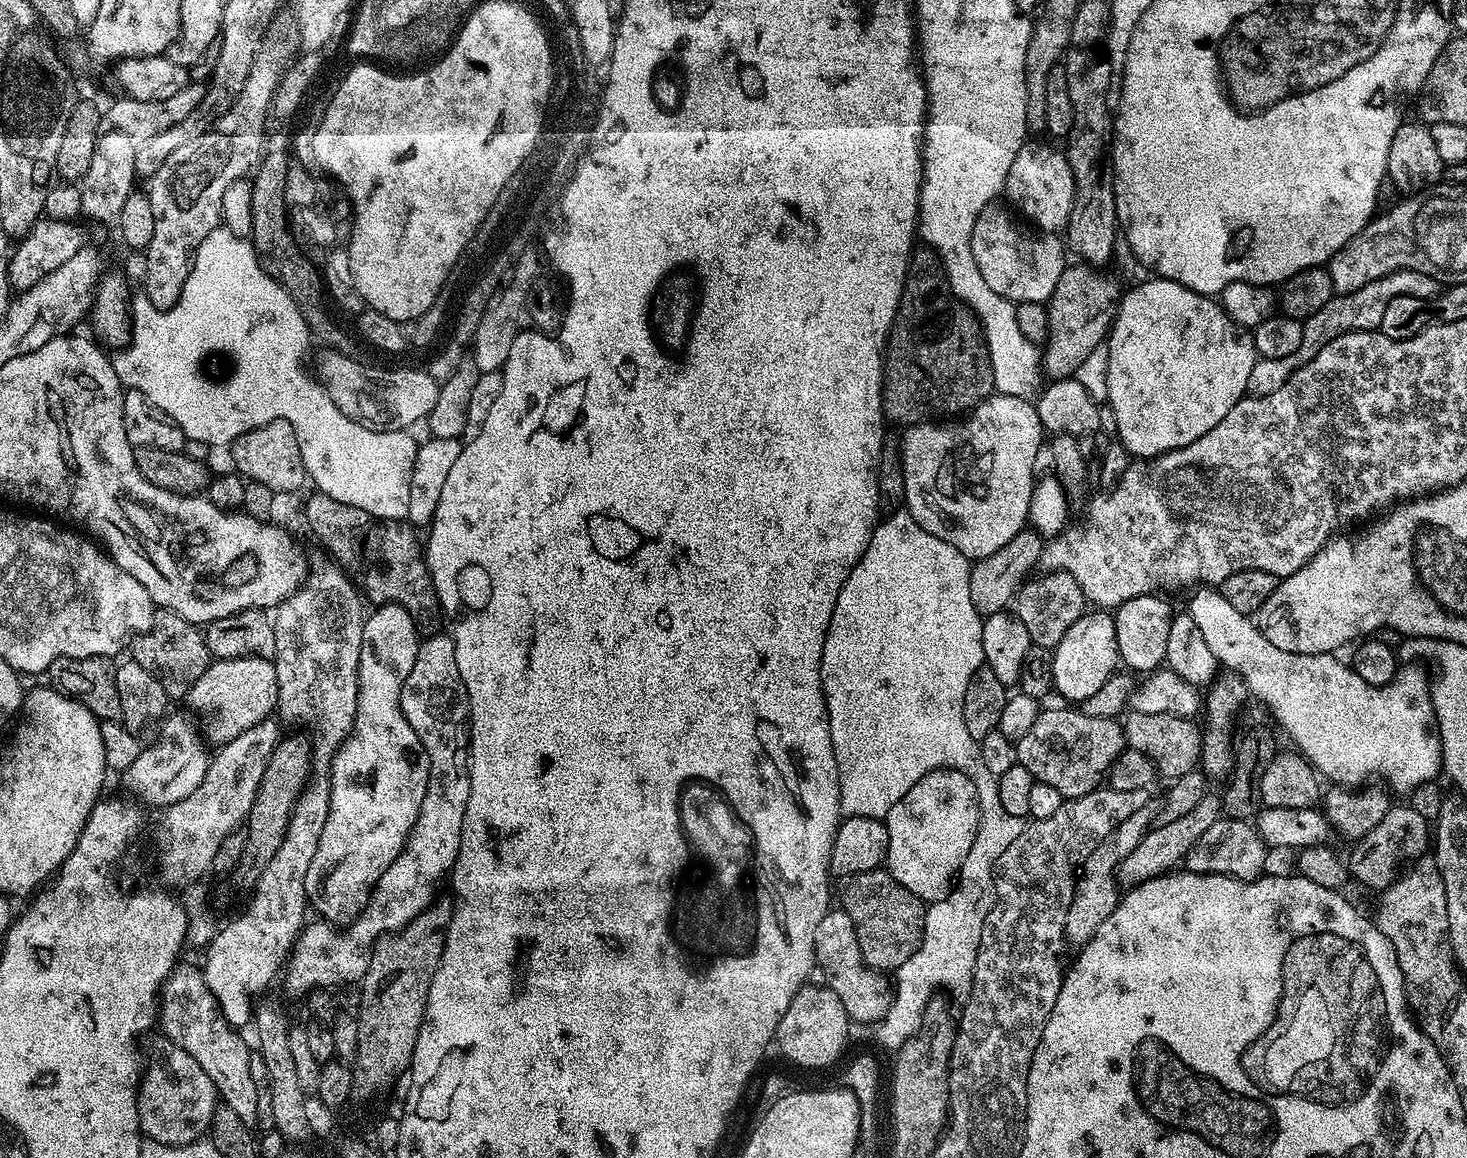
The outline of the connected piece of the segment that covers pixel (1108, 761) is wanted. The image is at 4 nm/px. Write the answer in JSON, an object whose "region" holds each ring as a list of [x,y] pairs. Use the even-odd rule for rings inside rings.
{"region":[[[1064,706],[1068,708],[1048,708],[1045,707],[1038,714],[1038,718],[1034,718],[1034,726],[1030,726],[1030,730],[1021,738],[1021,740],[1015,741],[1016,745],[1016,763],[1021,764],[1030,772],[1034,780],[1041,780],[1046,782],[1046,786],[1054,786],[1054,790],[1058,790],[1058,794],[1062,794],[1065,798],[1073,800],[1079,796],[1085,796],[1091,792],[1096,791],[1097,788],[1101,787],[1102,781],[1107,777],[1110,766],[1118,758],[1118,754],[1124,751],[1126,747],[1126,741],[1124,739],[1124,730],[1119,719],[1112,719],[1110,717],[1091,717],[1084,714],[1080,710],[1077,710],[1072,706]]]}

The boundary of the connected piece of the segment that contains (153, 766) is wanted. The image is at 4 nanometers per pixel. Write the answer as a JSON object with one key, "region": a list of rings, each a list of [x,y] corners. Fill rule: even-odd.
{"region":[[[171,716],[159,725],[160,737],[149,748],[148,745],[141,747],[138,758],[134,758],[132,765],[122,773],[125,790],[133,792],[141,805],[149,804],[157,810],[169,808],[174,802],[182,802],[182,798],[190,798],[190,794],[202,786],[210,763],[210,752],[204,749],[204,740],[191,720],[193,717]]]}

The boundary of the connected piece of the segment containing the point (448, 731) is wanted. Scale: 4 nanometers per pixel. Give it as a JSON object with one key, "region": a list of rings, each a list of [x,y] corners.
{"region":[[[428,634],[428,636],[419,641],[417,646],[417,660],[414,662],[413,669],[407,675],[405,684],[401,690],[400,709],[406,718],[406,722],[410,722],[410,726],[414,730],[414,734],[418,734],[418,738],[422,742],[422,746],[428,755],[428,765],[430,766],[430,774],[426,782],[426,798],[422,798],[422,810],[418,810],[418,818],[414,822],[412,832],[408,836],[408,841],[404,844],[404,850],[400,852],[398,858],[386,870],[386,874],[382,874],[382,878],[374,886],[372,896],[368,900],[367,906],[362,910],[362,914],[353,920],[351,924],[347,925],[345,936],[339,936],[339,931],[334,930],[333,925],[327,922],[309,923],[304,931],[300,933],[299,939],[296,941],[290,957],[286,962],[286,969],[282,974],[282,981],[284,980],[284,992],[288,996],[299,996],[304,998],[313,990],[312,988],[340,988],[343,984],[352,984],[363,981],[366,970],[370,966],[370,958],[372,957],[372,948],[376,945],[376,941],[381,940],[382,937],[387,936],[389,932],[397,932],[400,928],[405,928],[408,923],[414,918],[418,918],[418,914],[422,914],[422,910],[426,910],[431,906],[432,901],[437,899],[438,892],[436,887],[440,884],[440,879],[447,877],[452,871],[452,867],[456,864],[456,859],[460,853],[460,843],[462,842],[462,834],[464,833],[464,819],[466,818],[466,802],[470,798],[470,778],[468,776],[468,738],[470,735],[470,725],[468,723],[468,695],[466,694],[466,686],[462,682],[462,674],[458,674],[458,662],[454,658],[454,641],[451,635],[444,634],[444,636],[432,636],[436,634]]]}

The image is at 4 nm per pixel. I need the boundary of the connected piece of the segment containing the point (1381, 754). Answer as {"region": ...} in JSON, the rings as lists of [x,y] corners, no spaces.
{"region":[[[1200,586],[1195,589],[1196,592],[1188,600],[1188,608],[1186,614],[1190,618],[1194,618],[1194,623],[1198,625],[1198,631],[1202,633],[1206,646],[1210,646],[1210,650],[1214,653],[1217,665],[1223,666],[1225,669],[1236,672],[1245,682],[1245,686],[1253,697],[1255,695],[1270,711],[1276,715],[1278,723],[1284,727],[1289,738],[1293,740],[1295,751],[1298,752],[1325,781],[1331,782],[1336,786],[1343,786],[1355,789],[1357,786],[1367,785],[1377,776],[1393,793],[1396,792],[1412,792],[1415,788],[1420,788],[1423,784],[1428,784],[1436,775],[1442,772],[1442,750],[1440,749],[1440,734],[1436,731],[1436,715],[1432,706],[1432,689],[1430,687],[1429,673],[1424,673],[1419,668],[1421,665],[1416,662],[1408,662],[1397,671],[1396,677],[1389,684],[1383,684],[1381,688],[1378,686],[1370,686],[1370,682],[1362,682],[1362,678],[1358,678],[1358,674],[1347,663],[1344,664],[1339,660],[1339,655],[1323,652],[1322,654],[1294,654],[1293,652],[1283,652],[1278,650],[1278,646],[1274,646],[1274,642],[1270,642],[1261,634],[1259,628],[1256,627],[1252,616],[1244,616],[1238,610],[1234,610],[1234,606],[1230,606],[1230,602],[1226,602],[1226,598],[1215,587]]]}

